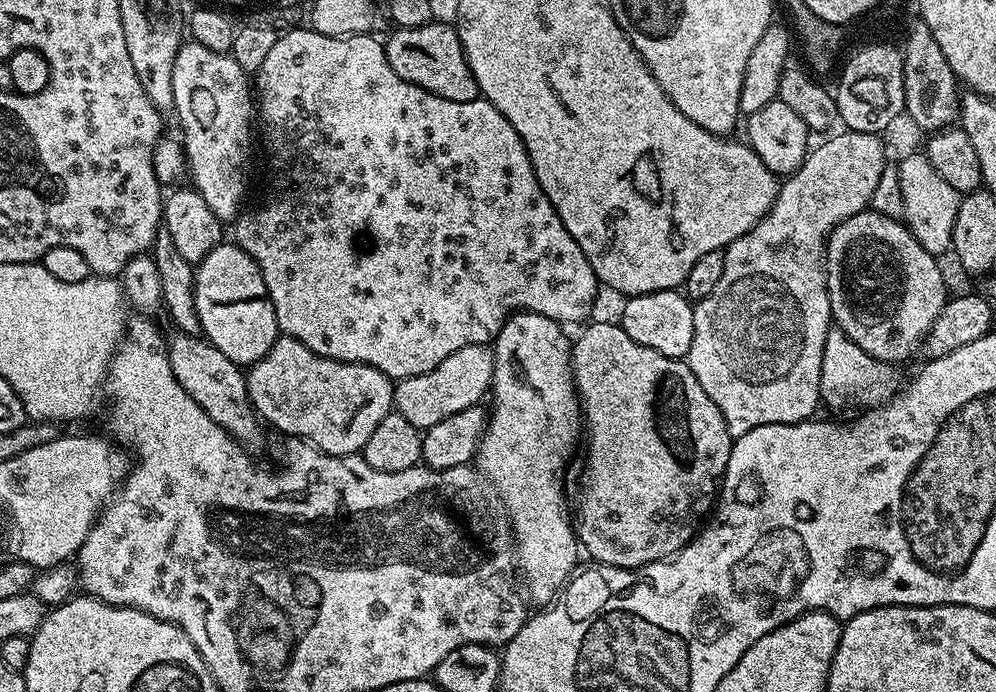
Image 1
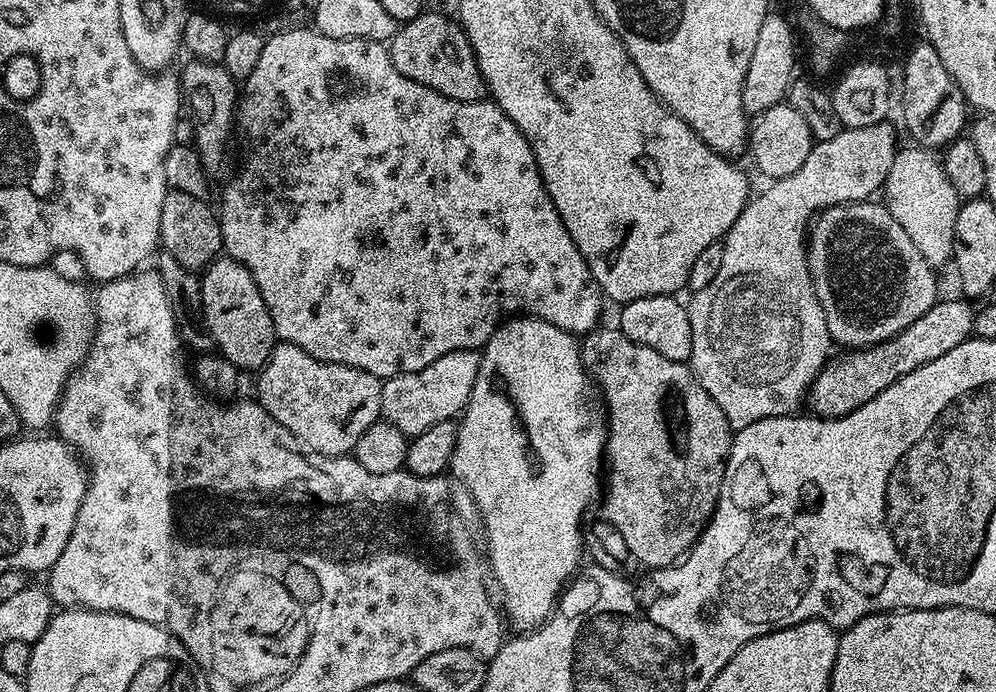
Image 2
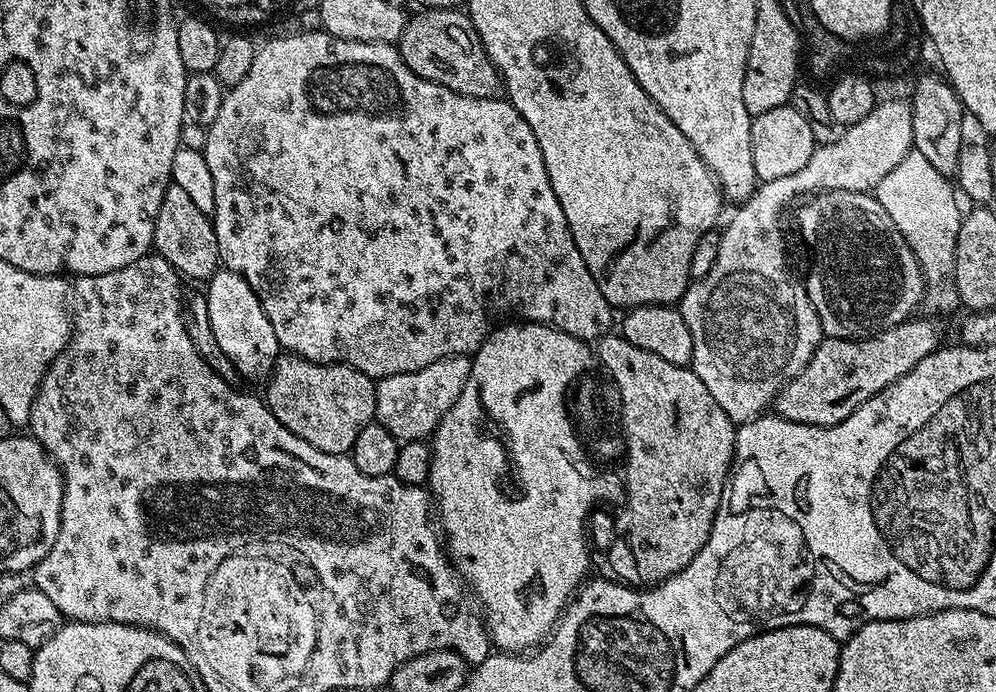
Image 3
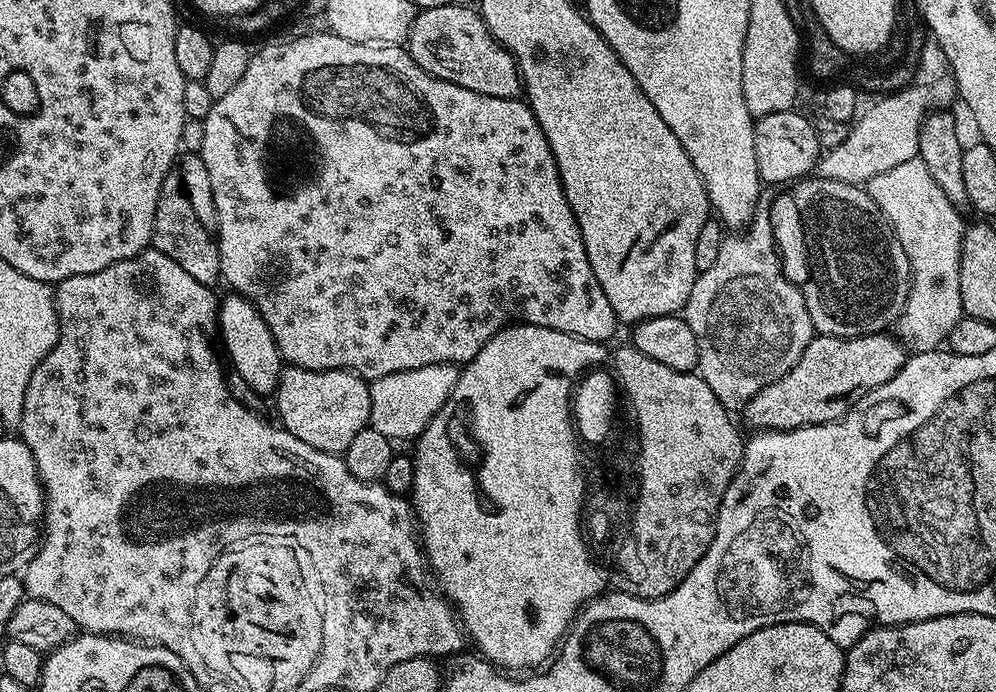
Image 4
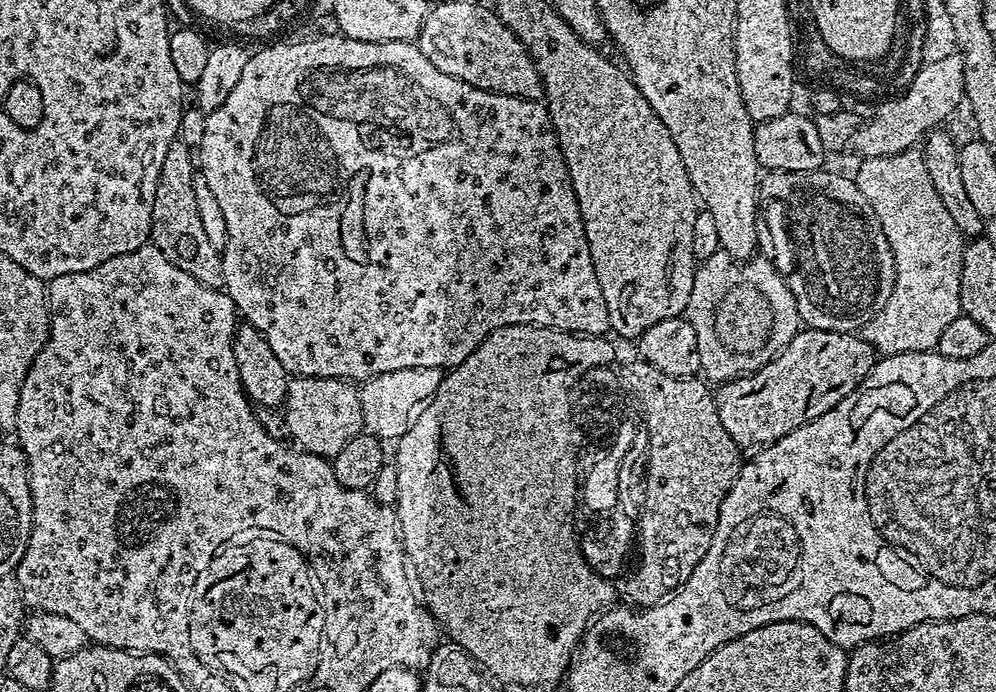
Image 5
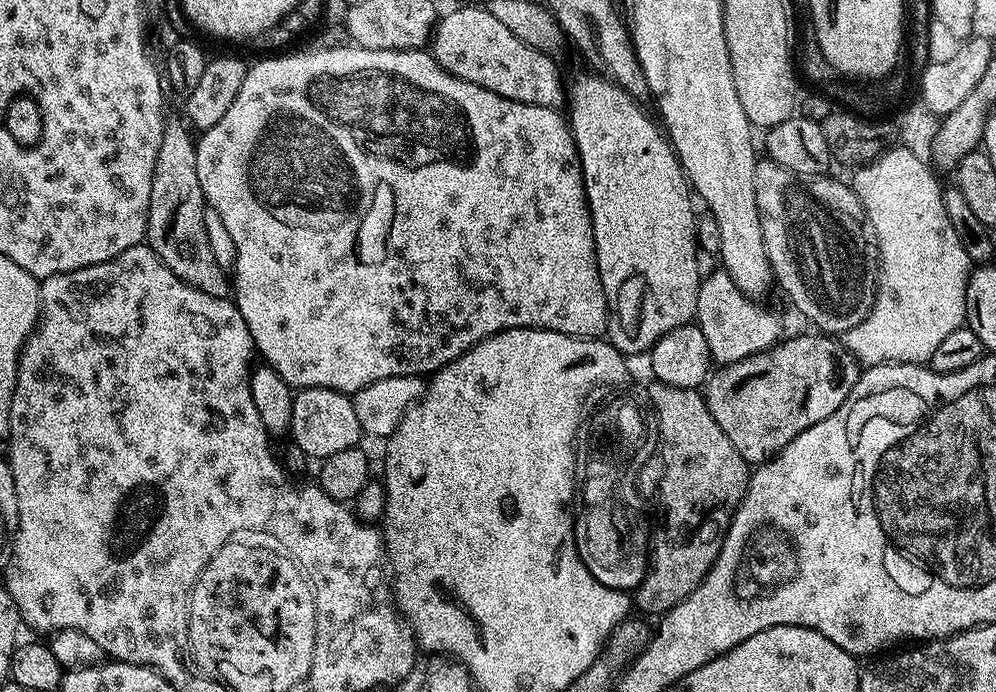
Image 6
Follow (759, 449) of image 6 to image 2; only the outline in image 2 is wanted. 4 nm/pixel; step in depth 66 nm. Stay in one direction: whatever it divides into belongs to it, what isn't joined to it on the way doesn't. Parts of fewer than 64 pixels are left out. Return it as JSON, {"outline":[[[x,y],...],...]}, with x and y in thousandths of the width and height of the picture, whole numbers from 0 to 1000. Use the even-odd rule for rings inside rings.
{"outline":[[[941,432],[939,442],[930,448],[930,454],[926,454],[926,460],[922,460],[922,465],[910,471],[910,477],[903,480],[901,486],[894,488],[889,497],[877,497],[873,503],[851,506],[848,507],[848,514],[843,514],[840,520],[839,516],[832,519],[831,525],[819,542],[818,552],[815,553],[813,562],[814,594],[824,604],[852,601],[857,591],[863,590],[869,581],[873,581],[873,575],[878,575],[883,566],[890,564],[890,558],[894,558],[902,546],[914,540],[914,535],[922,535],[922,529],[930,529],[930,523],[938,523],[938,517],[946,517],[946,512],[958,506],[958,500],[973,491],[977,484],[978,445],[977,441],[972,441],[975,438],[971,432],[963,432]]]}

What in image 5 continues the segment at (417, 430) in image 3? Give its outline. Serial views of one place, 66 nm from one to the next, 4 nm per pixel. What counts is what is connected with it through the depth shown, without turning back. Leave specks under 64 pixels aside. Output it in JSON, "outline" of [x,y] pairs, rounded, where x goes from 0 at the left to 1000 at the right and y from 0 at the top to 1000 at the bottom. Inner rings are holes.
{"outline":[[[441,532],[396,535],[362,553],[360,581],[363,582],[365,624],[380,632],[384,639],[402,633],[413,613],[419,590],[433,577],[443,555],[445,536]]]}

